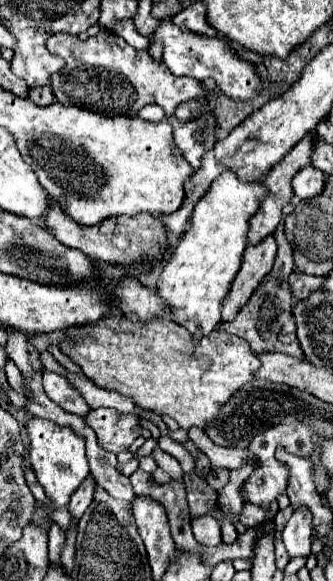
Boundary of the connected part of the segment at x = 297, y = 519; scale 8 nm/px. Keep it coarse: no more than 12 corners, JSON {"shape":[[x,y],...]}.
{"shape":[[295,509],[283,529],[289,559],[309,557],[311,513]]}

